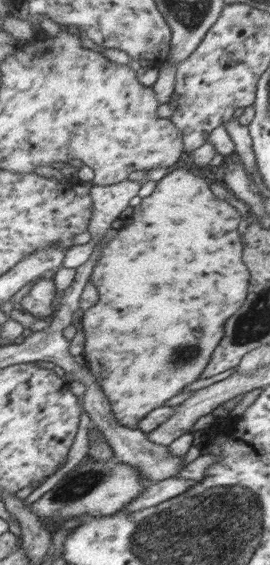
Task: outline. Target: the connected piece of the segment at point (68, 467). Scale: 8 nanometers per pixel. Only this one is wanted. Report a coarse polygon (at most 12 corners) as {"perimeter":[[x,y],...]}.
{"perimeter":[[81,409],[77,433],[65,465],[25,499],[32,505],[85,459],[89,450],[87,411]]}

